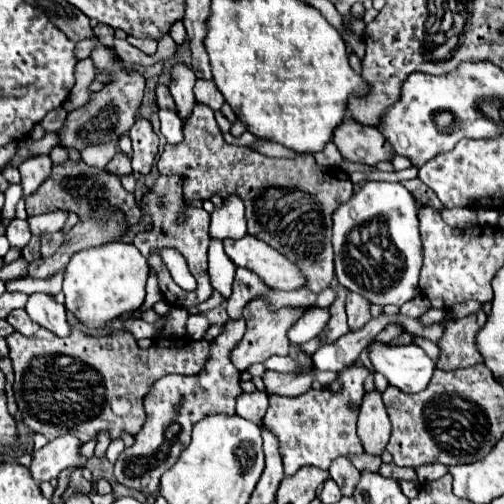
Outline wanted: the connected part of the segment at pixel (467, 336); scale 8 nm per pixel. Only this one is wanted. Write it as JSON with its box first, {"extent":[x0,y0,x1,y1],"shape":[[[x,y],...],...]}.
{"extent":[437,311,487,371],"shape":[[[483,311],[447,321],[445,335],[437,343],[441,349],[437,367],[443,371],[453,371],[483,363],[483,357],[475,347],[475,335],[479,333],[479,327],[483,327],[483,323],[487,323],[487,315]]]}

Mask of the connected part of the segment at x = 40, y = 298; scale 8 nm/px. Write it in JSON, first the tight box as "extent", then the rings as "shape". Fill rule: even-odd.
{"extent":[25,293,69,337],"shape":[[[33,293],[33,295],[29,295],[25,309],[35,323],[53,331],[55,335],[61,337],[61,335],[69,333],[69,323],[65,319],[65,305],[57,303],[53,295]]]}

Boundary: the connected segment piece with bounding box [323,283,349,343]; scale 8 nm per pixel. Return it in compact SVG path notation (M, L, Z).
M337 283L335 293L337 293L337 299L331 305L331 321L323 329L323 333L327 335L327 343L337 341L341 335L345 335L349 331L347 329L347 315L345 315L345 299L349 293L343 289L341 283Z

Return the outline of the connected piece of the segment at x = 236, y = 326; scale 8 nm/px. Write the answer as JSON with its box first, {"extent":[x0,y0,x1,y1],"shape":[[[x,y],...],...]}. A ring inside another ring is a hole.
{"extent":[115,319,245,493],"shape":[[[227,319],[223,331],[213,339],[207,357],[207,367],[199,375],[167,375],[157,379],[151,391],[145,395],[147,421],[135,435],[135,443],[125,447],[115,463],[115,477],[121,485],[143,491],[157,493],[159,477],[173,467],[191,441],[191,427],[207,415],[213,413],[235,413],[235,397],[241,393],[239,371],[231,363],[231,347],[239,343],[245,331],[245,319]],[[165,443],[165,451],[159,451]]]}

